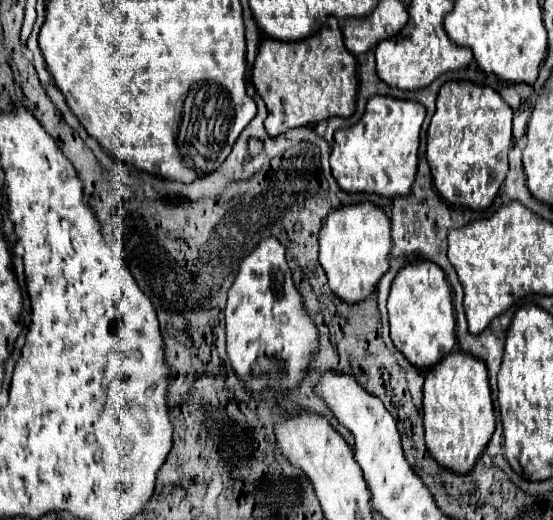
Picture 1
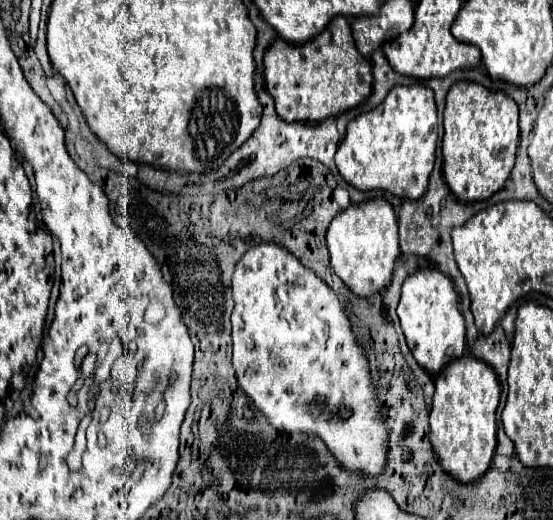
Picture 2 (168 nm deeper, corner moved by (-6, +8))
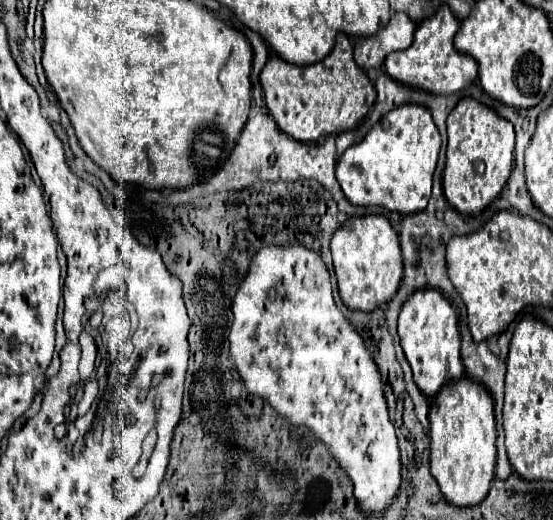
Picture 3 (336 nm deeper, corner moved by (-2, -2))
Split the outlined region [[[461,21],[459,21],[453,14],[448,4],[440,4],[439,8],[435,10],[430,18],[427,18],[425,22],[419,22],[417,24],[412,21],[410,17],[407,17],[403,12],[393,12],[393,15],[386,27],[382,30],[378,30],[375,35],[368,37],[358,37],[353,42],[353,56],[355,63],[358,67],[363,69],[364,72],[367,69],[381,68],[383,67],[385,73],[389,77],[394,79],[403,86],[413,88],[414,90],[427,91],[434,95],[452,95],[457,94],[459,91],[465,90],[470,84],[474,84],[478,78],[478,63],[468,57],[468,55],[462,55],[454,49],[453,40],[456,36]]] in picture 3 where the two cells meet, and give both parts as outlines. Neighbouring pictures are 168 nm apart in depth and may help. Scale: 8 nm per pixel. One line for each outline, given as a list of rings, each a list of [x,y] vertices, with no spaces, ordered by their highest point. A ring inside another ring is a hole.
[[[440,4],[430,18],[419,22],[413,43],[408,49],[390,53],[383,64],[385,73],[403,86],[427,91],[434,95],[452,95],[465,90],[478,78],[478,63],[454,49],[453,40],[461,21],[453,14],[448,4]]]
[[[393,12],[386,27],[375,35],[358,37],[353,42],[353,56],[358,67],[363,69],[381,68],[390,53],[408,49],[413,43],[417,23],[403,12]]]

